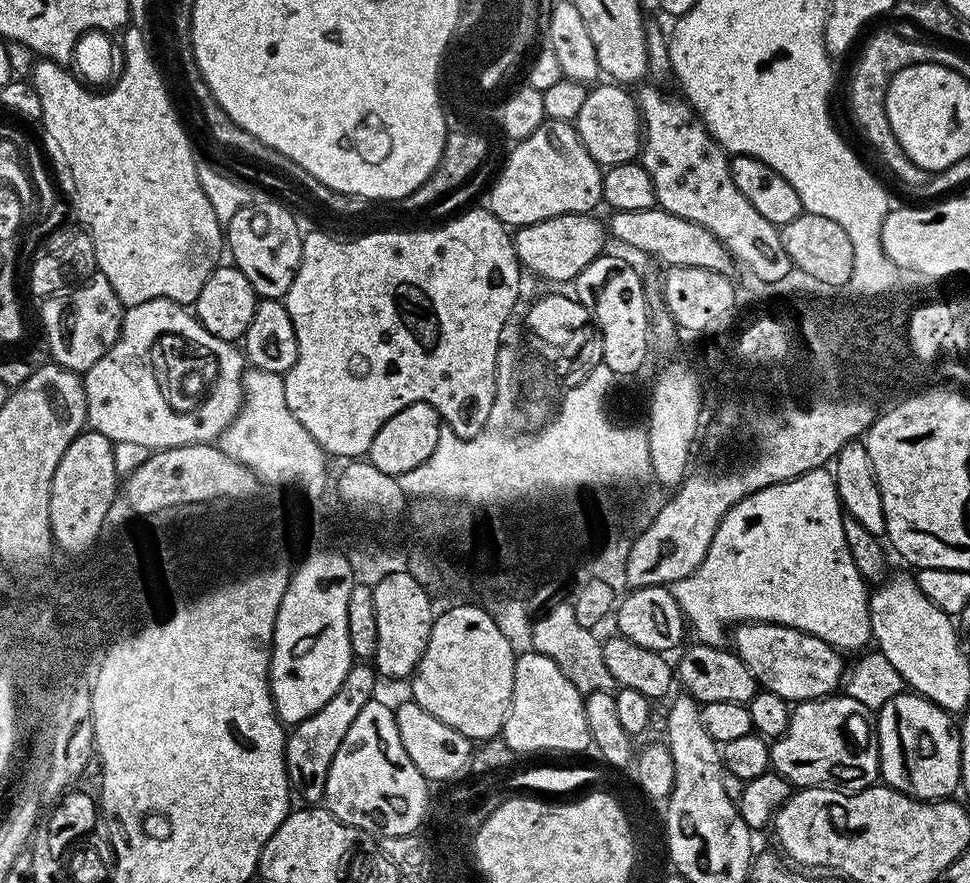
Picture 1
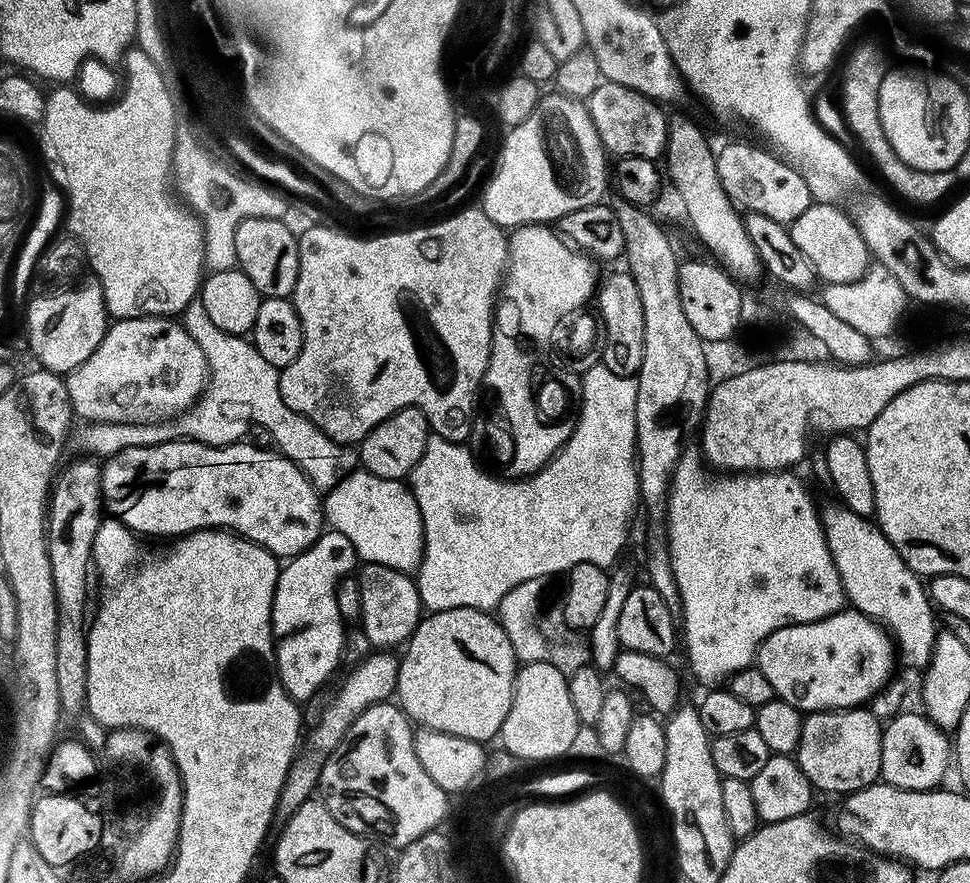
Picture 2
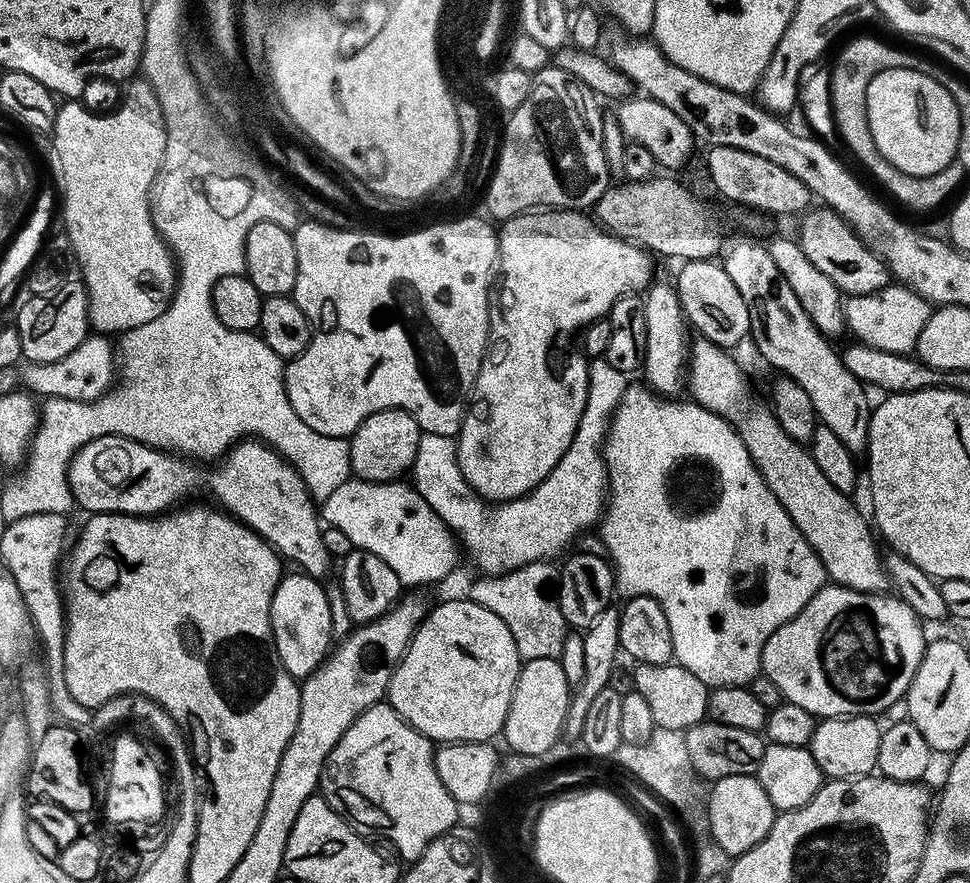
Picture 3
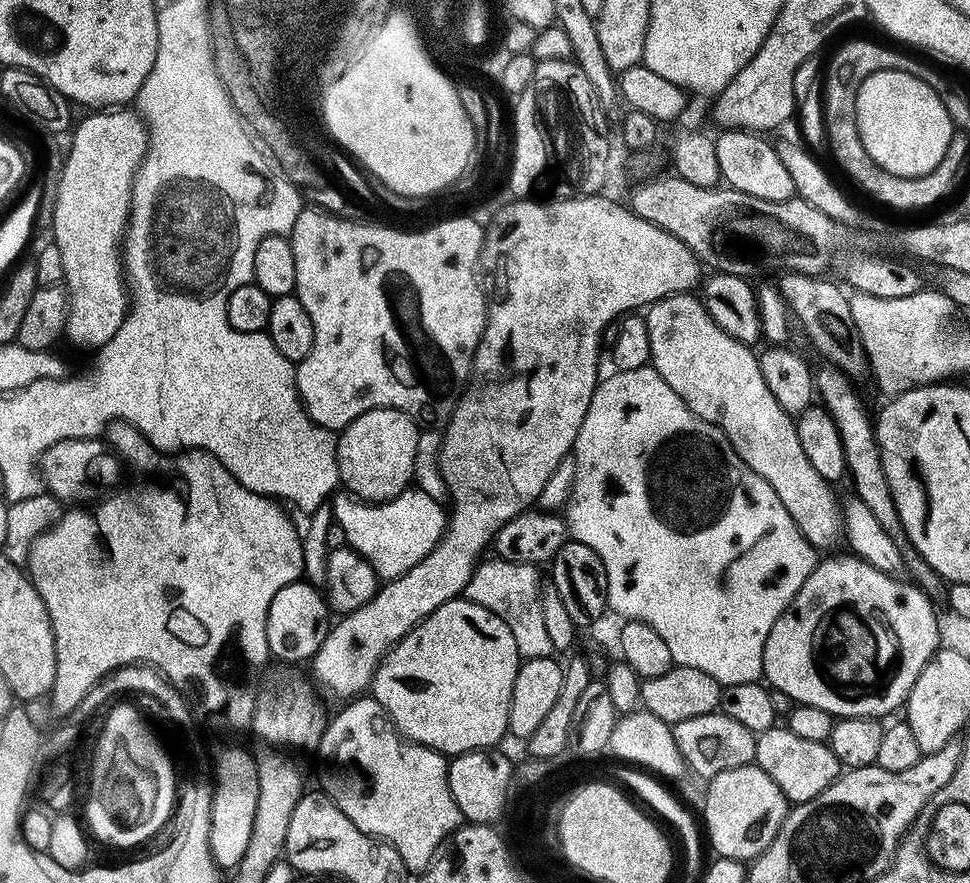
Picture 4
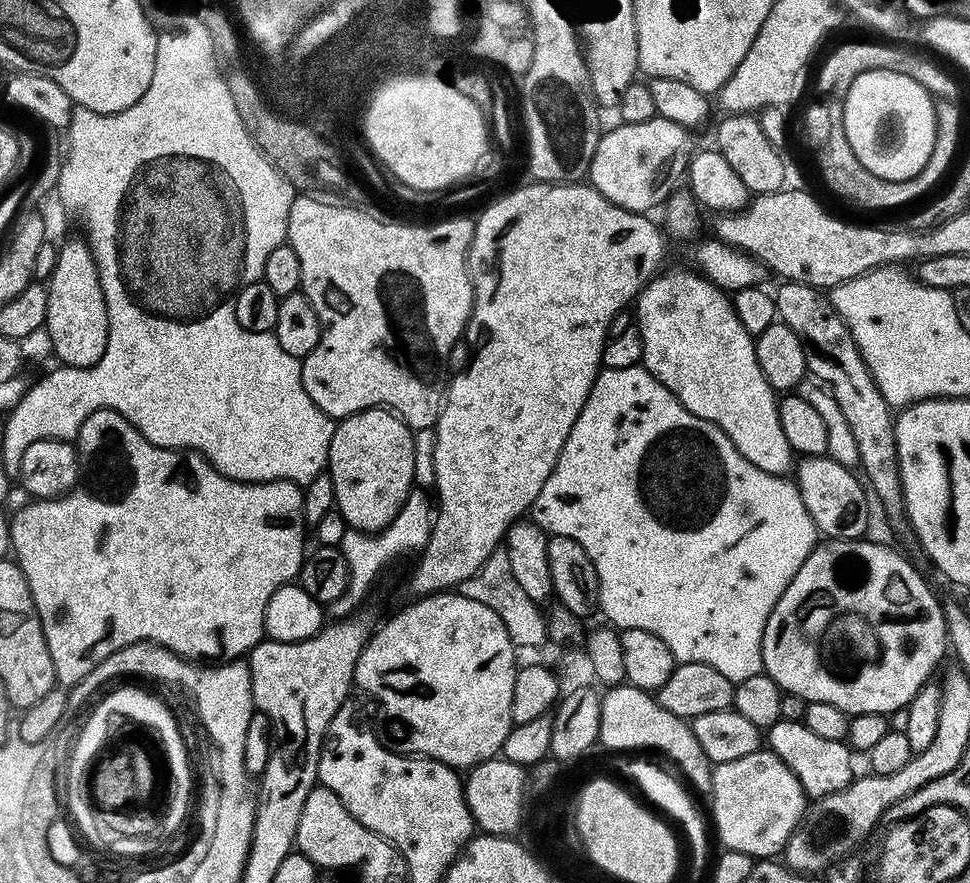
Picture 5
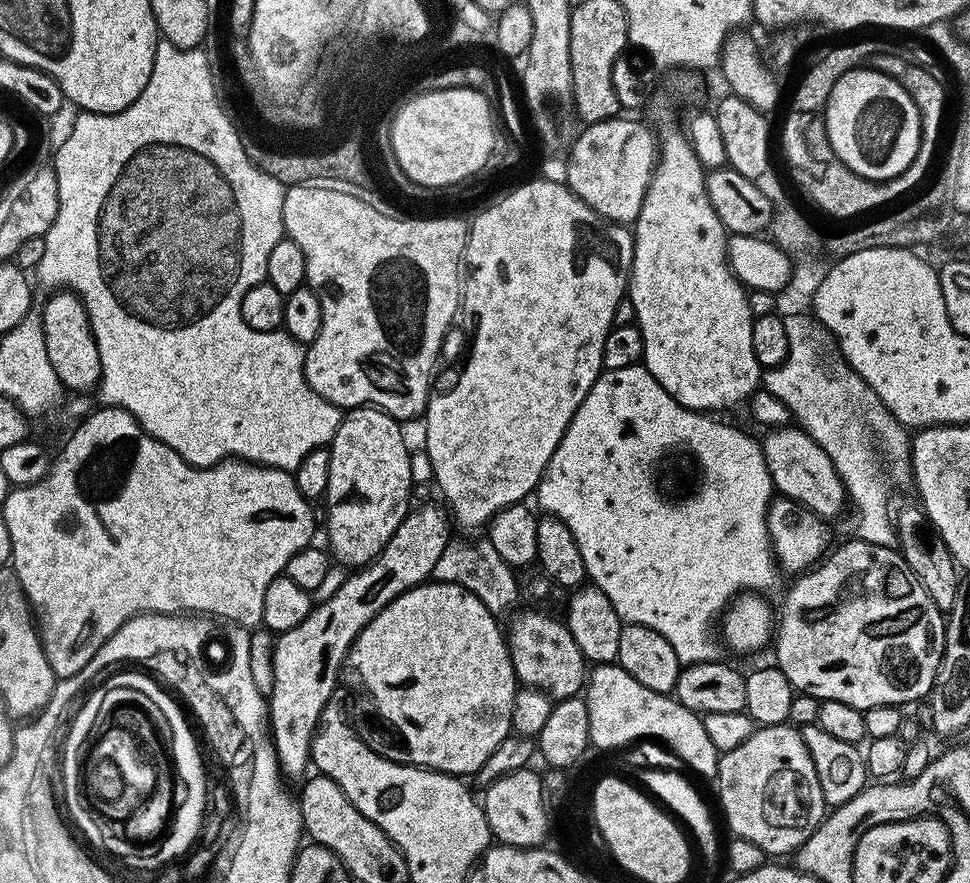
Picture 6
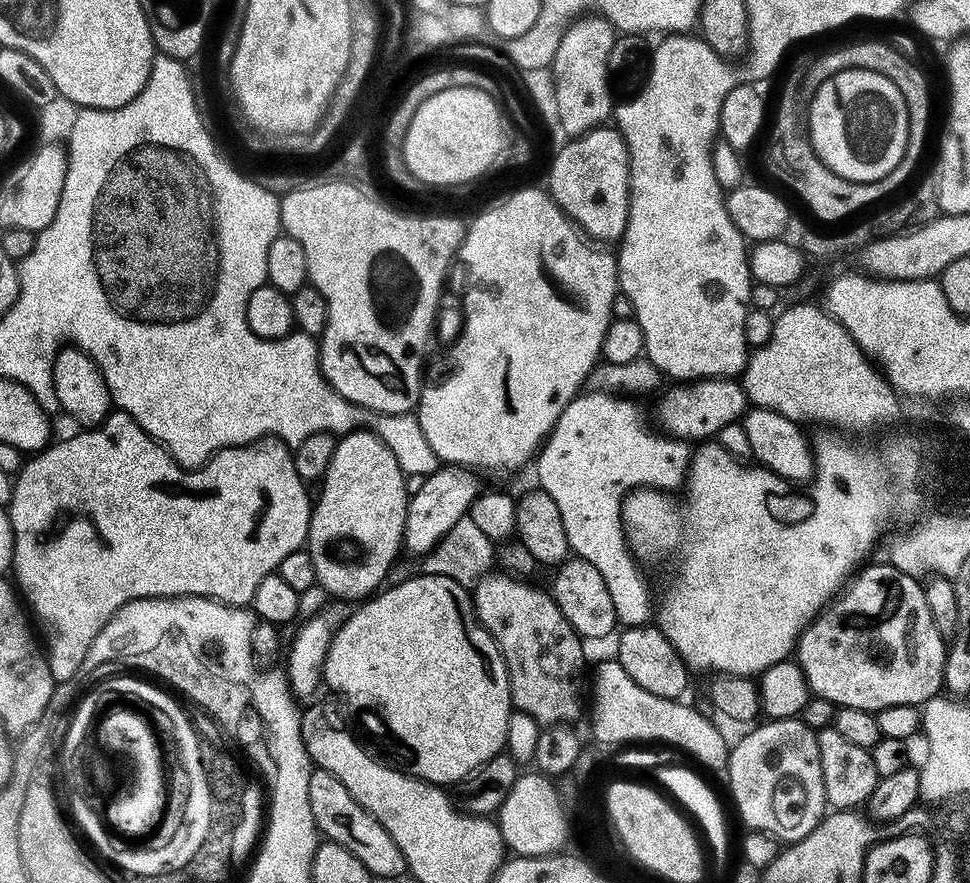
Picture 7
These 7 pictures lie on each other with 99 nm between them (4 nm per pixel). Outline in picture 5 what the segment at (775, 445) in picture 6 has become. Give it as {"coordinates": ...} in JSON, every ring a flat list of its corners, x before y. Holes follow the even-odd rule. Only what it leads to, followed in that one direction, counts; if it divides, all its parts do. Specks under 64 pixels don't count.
{"coordinates":[[828,455,804,456,799,459,794,474,797,491,817,531,826,538,838,540,861,539,870,522,868,494,851,469]]}

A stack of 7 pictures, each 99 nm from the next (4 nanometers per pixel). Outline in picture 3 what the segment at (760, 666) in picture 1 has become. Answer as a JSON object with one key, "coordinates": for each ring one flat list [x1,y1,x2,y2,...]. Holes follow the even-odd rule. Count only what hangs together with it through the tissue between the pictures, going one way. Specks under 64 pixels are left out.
{"coordinates":[[829,583,818,594,814,594,814,598,810,598,810,602,806,607,798,613,794,618,790,618,782,626,778,626,778,630,774,630,774,634,770,634,770,638,764,643,762,653,762,672,768,679,774,682,774,686,778,686,778,690,784,695,785,701,789,704,797,704,802,706,802,710,806,710,811,716,817,718,827,718,830,716,862,716,865,714,884,714,887,708,899,699,907,697,908,687,914,678,914,674,918,670,918,666,924,657,924,649,926,647,926,639,924,640,924,632,920,629,921,621,917,614,912,611,910,606,906,605,895,595,884,597,884,594,875,592,859,592,853,588,842,588,838,584]]}

